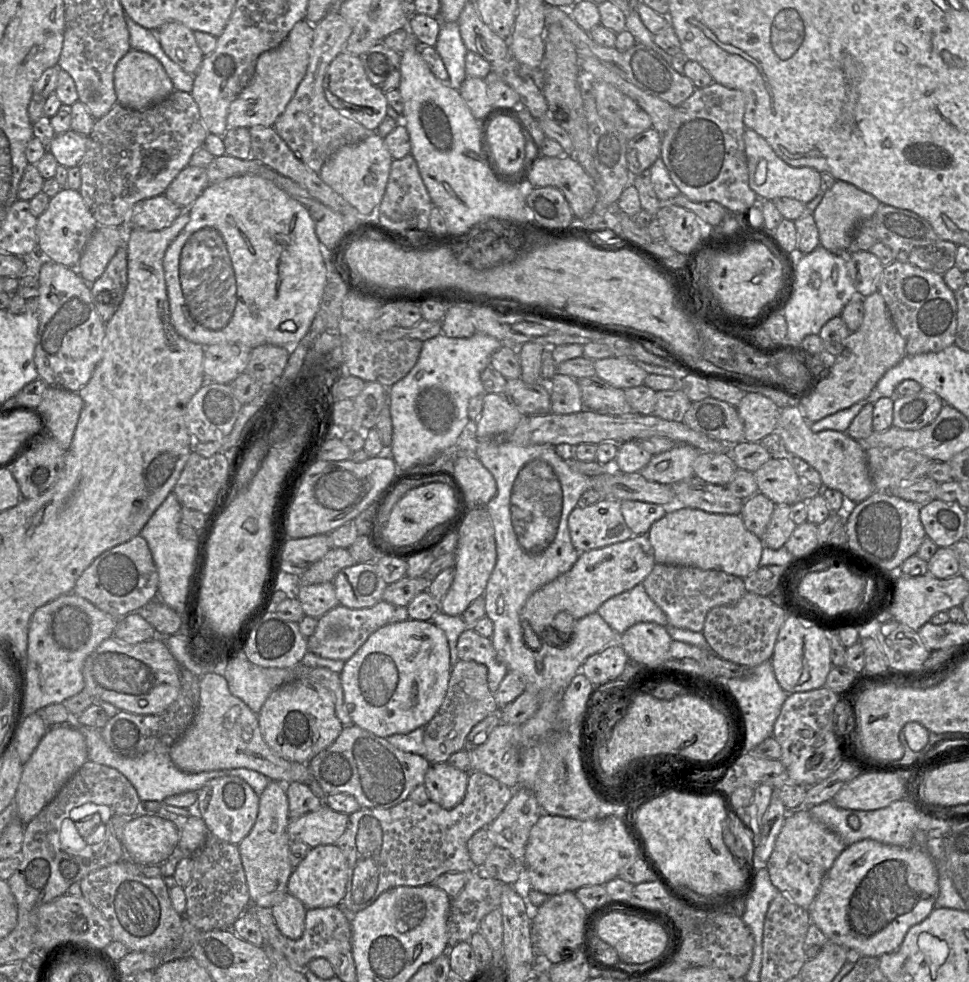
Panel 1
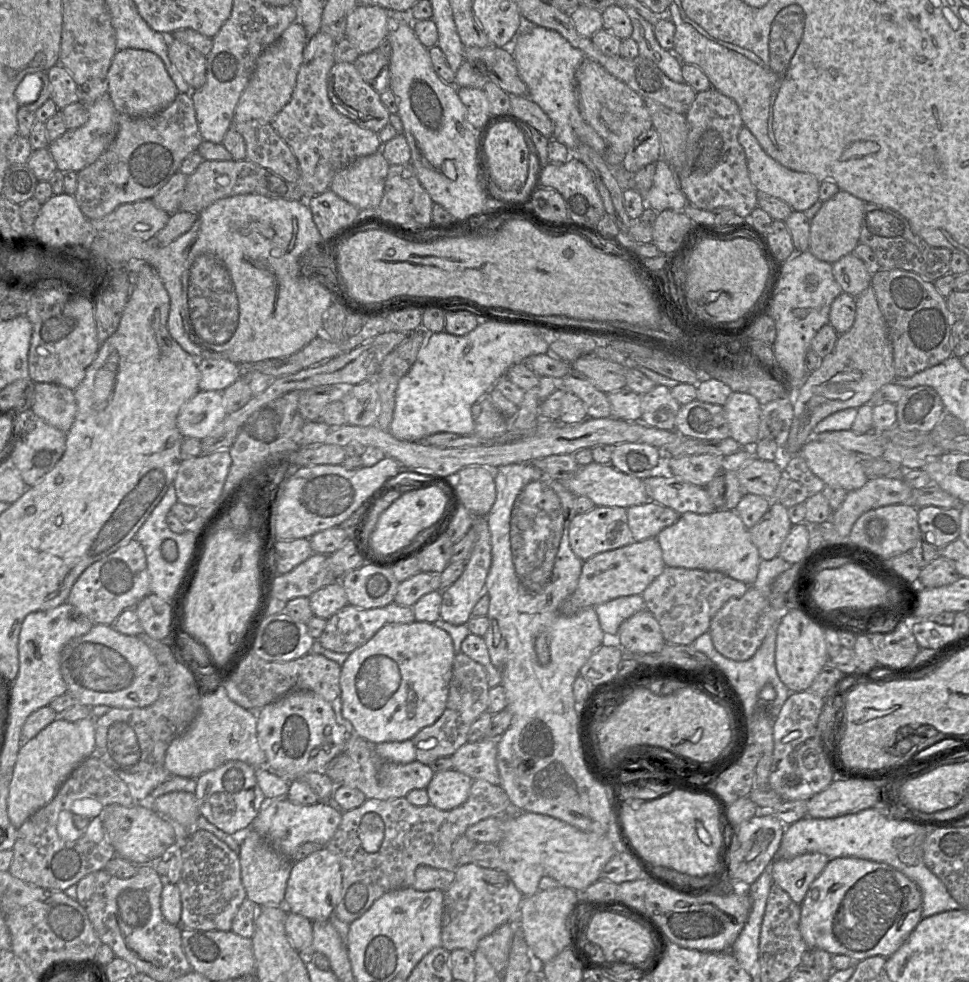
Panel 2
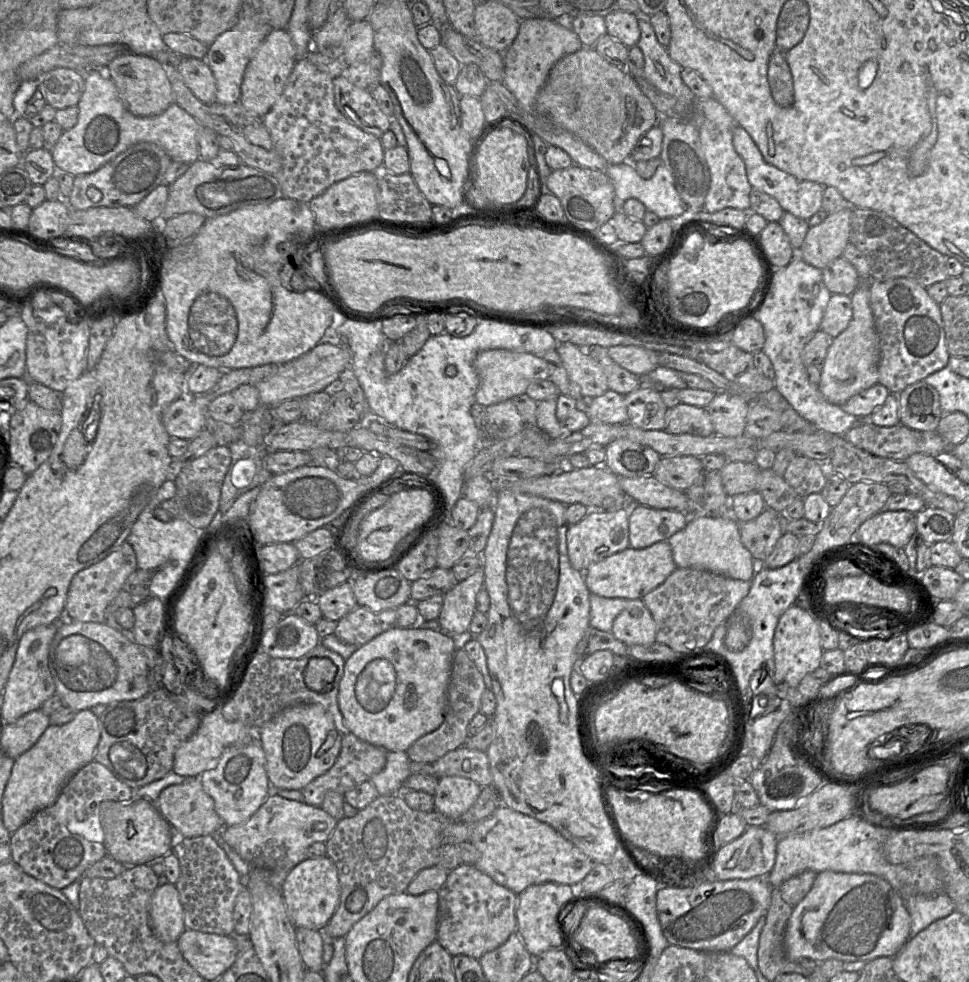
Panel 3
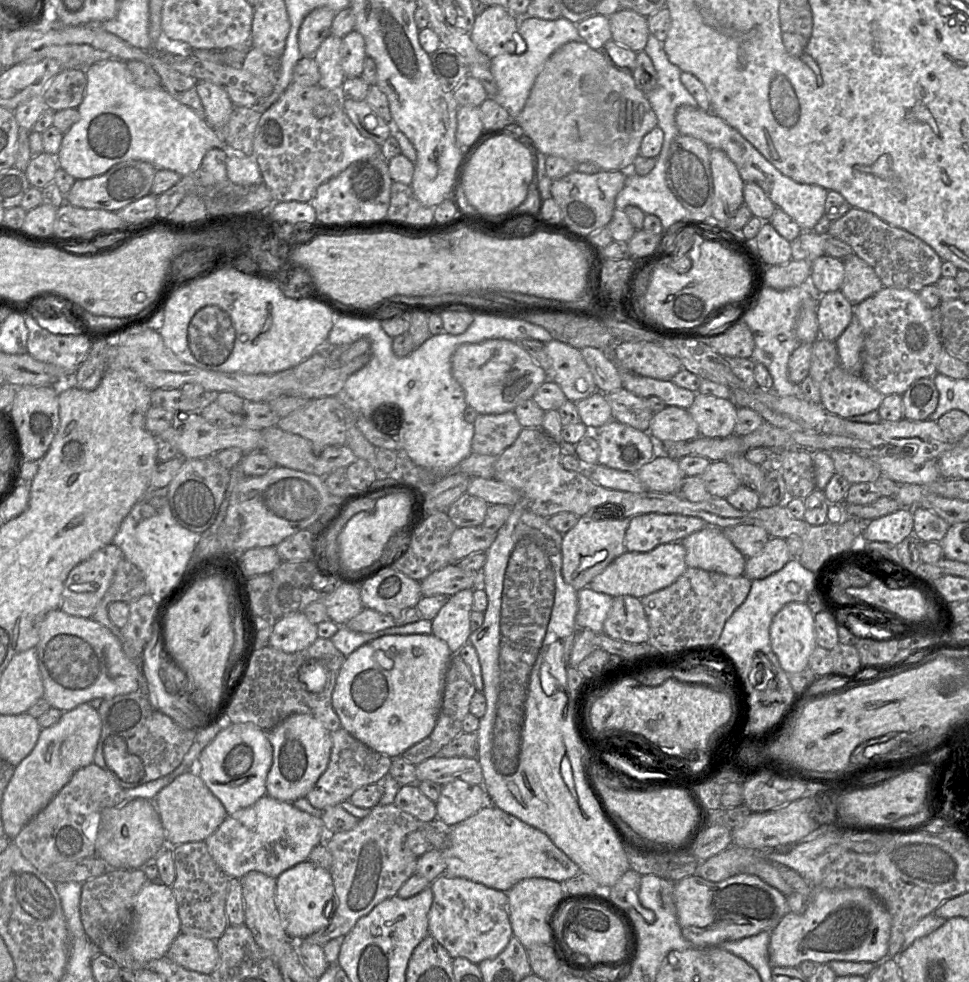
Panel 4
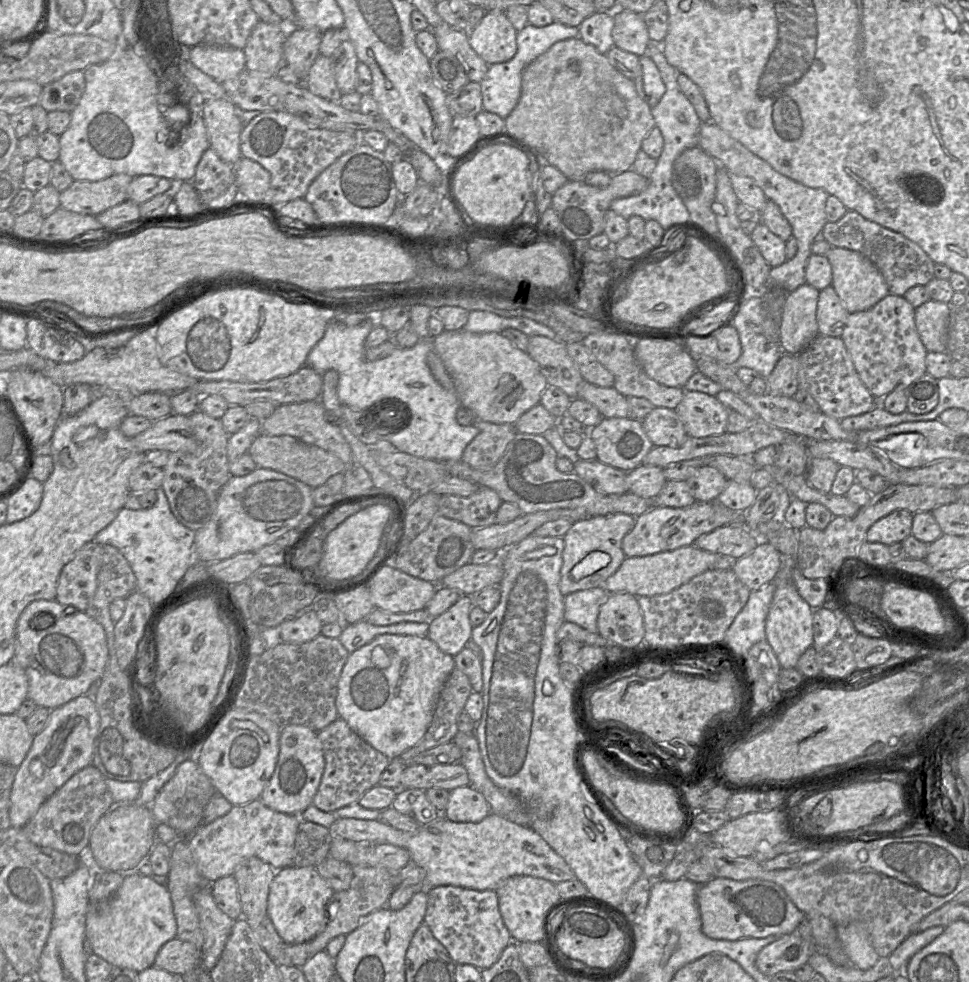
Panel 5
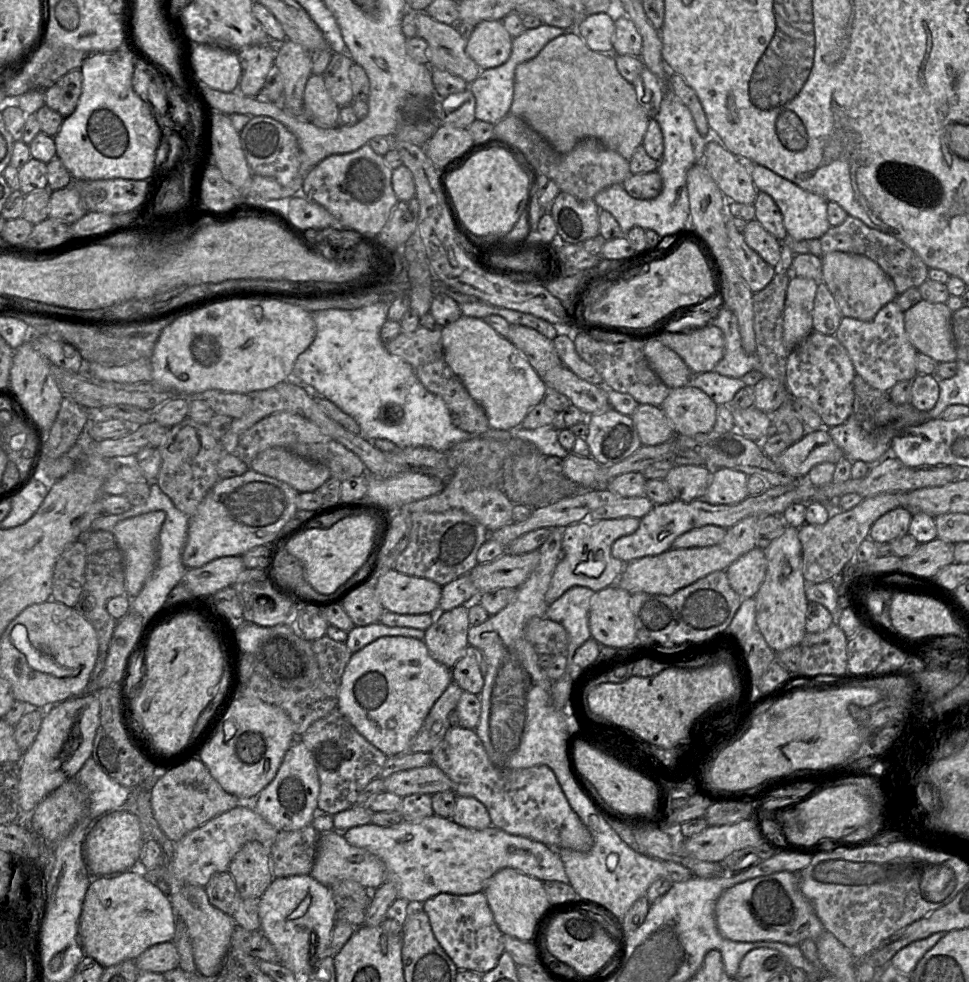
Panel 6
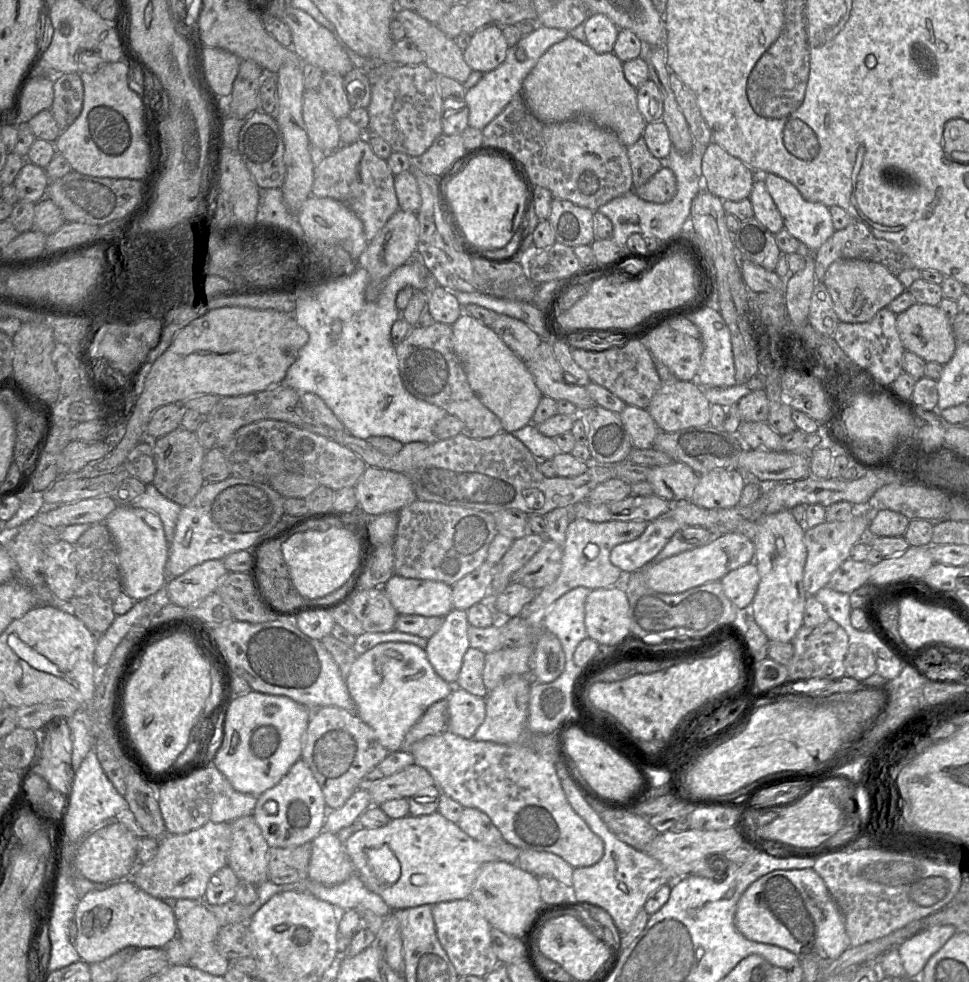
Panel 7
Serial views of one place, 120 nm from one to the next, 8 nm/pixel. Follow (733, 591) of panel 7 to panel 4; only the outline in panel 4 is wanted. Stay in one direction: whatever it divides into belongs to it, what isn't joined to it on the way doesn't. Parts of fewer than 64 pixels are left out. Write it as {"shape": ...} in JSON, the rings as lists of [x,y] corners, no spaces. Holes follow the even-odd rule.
{"shape":[[[771,537],[758,555],[746,559],[744,576],[751,581],[764,579],[781,570],[790,559],[786,540]]]}

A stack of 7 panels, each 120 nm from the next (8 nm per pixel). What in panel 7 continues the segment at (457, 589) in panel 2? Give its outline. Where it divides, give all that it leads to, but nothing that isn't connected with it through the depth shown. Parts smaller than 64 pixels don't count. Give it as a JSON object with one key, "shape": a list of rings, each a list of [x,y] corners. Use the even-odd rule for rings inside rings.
{"shape":[[[453,608],[443,617],[438,631],[427,640],[425,652],[430,664],[450,684],[456,683],[463,656],[470,647],[469,625],[466,610]]]}

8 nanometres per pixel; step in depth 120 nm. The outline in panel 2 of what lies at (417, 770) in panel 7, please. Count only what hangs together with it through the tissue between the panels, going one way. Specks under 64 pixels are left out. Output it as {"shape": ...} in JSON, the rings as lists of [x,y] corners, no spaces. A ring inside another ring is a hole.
{"shape":[[[483,738],[478,742],[467,742],[452,756],[453,769],[472,778],[500,785],[497,767],[497,745],[499,738]]]}

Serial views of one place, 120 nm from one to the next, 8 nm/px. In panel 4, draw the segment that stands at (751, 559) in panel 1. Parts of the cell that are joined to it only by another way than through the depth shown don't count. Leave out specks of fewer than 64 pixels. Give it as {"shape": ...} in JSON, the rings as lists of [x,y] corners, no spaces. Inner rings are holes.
{"shape":[[[707,526],[685,537],[681,543],[686,551],[685,563],[687,567],[699,568],[732,577],[744,575],[746,558],[725,536],[722,529]]]}

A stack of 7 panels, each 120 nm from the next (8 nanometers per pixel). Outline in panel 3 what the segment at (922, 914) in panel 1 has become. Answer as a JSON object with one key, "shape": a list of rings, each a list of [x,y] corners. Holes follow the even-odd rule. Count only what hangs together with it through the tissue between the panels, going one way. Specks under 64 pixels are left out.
{"shape":[[[825,870],[817,873],[811,890],[793,907],[784,947],[792,962],[805,957],[819,963],[831,958],[843,962],[893,958],[910,938],[910,928],[905,900],[886,879],[871,873]]]}

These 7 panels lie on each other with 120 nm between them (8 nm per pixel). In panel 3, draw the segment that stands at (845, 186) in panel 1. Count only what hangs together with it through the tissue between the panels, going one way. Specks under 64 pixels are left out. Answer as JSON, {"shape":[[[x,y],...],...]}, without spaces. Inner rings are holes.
{"shape":[[[848,205],[828,214],[822,223],[809,227],[801,247],[797,250],[797,257],[819,269],[841,257],[850,242],[851,213],[852,207]]]}

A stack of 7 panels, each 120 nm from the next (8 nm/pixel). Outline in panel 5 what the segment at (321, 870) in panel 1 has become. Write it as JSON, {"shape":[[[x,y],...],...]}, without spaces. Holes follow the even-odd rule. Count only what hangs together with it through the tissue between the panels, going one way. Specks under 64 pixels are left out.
{"shape":[[[315,867],[281,868],[270,884],[267,915],[285,943],[307,942],[327,925],[326,906],[330,911],[329,902],[334,892]]]}

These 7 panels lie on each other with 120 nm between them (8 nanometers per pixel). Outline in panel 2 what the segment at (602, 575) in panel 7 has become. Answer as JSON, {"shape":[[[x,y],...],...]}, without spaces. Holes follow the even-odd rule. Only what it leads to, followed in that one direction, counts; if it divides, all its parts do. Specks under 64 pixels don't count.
{"shape":[[[595,506],[586,513],[576,514],[569,524],[570,547],[582,561],[632,541],[623,507]]]}

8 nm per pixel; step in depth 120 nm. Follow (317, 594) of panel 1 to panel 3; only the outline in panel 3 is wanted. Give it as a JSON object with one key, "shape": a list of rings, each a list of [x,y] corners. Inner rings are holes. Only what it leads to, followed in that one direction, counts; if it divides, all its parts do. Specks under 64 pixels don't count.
{"shape":[[[350,582],[325,591],[317,596],[316,602],[323,618],[336,622],[358,606]]]}

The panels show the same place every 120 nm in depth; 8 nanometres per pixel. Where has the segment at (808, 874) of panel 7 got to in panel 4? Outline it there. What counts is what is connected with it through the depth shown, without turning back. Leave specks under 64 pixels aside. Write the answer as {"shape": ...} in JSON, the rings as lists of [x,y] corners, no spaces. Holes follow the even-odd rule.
{"shape":[[[747,873],[720,882],[691,875],[675,882],[673,896],[682,935],[694,947],[714,947],[773,930],[790,912],[787,896],[760,877]]]}

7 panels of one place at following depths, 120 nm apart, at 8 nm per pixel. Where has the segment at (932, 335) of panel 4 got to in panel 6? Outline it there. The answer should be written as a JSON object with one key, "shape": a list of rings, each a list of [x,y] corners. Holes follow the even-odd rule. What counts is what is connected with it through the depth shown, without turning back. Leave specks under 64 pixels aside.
{"shape":[[[895,300],[884,305],[871,321],[843,316],[835,337],[847,350],[856,374],[874,389],[889,392],[897,382],[913,380],[918,374],[917,350],[907,337],[904,312]]]}

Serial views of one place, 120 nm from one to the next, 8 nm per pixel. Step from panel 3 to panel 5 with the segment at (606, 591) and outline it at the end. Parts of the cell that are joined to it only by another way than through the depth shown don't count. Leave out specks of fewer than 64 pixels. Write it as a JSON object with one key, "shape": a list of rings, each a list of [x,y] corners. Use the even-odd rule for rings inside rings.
{"shape":[[[695,545],[642,557],[626,557],[602,587],[608,593],[628,592],[636,597],[667,594],[689,582],[695,576],[715,569],[715,562],[719,558],[721,554],[704,551]]]}

